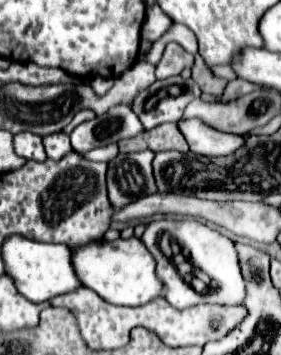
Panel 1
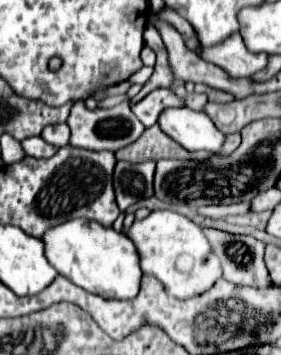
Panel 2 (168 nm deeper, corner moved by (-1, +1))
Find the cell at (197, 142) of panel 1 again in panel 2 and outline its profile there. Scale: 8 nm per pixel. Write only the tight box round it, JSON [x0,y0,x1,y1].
[159,107,225,153]

